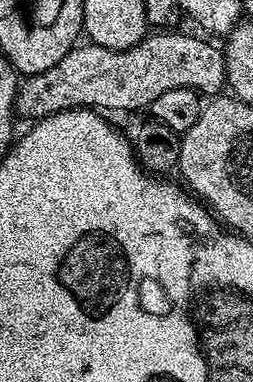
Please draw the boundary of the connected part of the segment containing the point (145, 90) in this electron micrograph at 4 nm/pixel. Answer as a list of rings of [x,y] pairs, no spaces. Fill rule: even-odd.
[[[153,31],[124,51],[91,42],[81,43],[72,48],[58,66],[29,76],[19,85],[16,112],[35,122],[71,108],[103,110],[108,114],[140,112],[143,108],[145,111],[151,109],[154,98],[166,94],[166,90],[190,88],[197,94],[219,93],[226,84],[223,51],[217,45],[215,48],[211,39],[199,40],[180,31]]]

